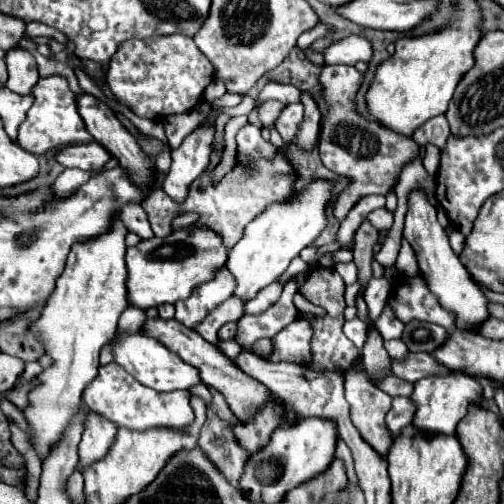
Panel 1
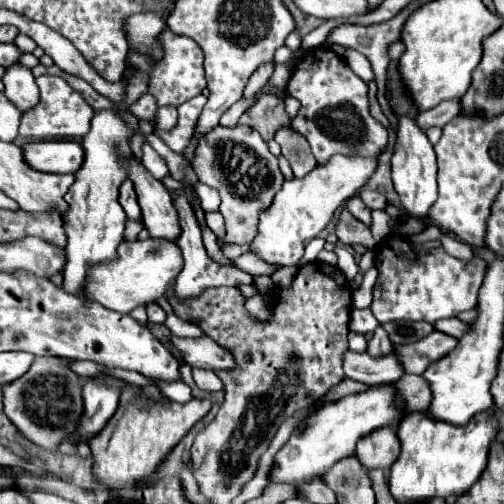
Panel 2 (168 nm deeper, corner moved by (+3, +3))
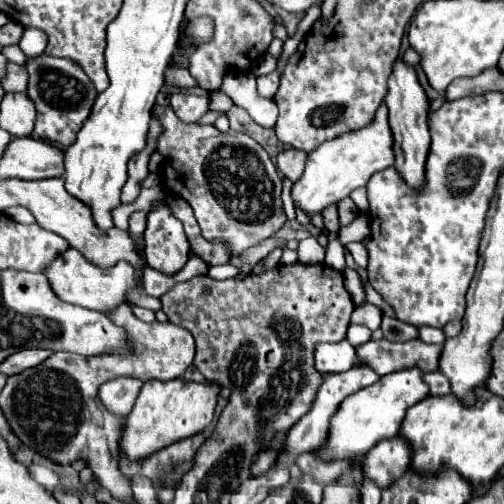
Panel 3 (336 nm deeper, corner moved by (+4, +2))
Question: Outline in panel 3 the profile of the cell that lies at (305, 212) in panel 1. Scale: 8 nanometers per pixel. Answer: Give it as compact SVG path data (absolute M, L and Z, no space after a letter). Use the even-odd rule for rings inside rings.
M383 101L375 112L371 124L359 130L345 132L343 136L337 136L329 142L323 142L321 146L317 146L313 152L307 154L305 174L299 180L299 184L293 186L291 198L299 204L303 212L319 214L321 208L329 204L337 204L339 200L349 196L351 190L365 186L375 172L389 168L393 162L395 162L393 134L389 128L388 109Z

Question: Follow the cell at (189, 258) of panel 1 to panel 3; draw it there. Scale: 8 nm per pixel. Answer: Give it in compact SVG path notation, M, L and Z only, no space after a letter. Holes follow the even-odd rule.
M75 248L65 250L63 258L55 258L47 268L43 268L43 274L47 276L57 298L99 312L117 308L117 304L127 302L125 292L135 284L135 272L129 262L117 262L113 268L97 268L95 264L89 264L89 260L85 260Z

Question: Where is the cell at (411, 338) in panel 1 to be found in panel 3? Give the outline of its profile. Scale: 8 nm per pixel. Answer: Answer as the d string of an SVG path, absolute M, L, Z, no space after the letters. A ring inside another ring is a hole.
M383 316L381 330L383 330L383 338L393 340L393 342L407 342L407 340L417 338L417 328L415 326L405 324L401 320L395 320L395 318L387 318L387 316Z

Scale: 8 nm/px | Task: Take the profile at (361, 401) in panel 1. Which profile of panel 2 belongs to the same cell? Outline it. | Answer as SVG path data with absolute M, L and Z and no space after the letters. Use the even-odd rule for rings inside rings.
M392 427L374 429L370 435L364 435L356 443L356 455L364 467L390 469L390 465L400 455L400 443L396 431Z

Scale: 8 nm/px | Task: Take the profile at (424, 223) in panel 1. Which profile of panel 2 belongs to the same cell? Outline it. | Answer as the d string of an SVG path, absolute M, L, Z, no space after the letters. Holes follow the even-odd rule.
M402 117L398 127L398 141L392 155L392 181L400 197L402 209L410 217L426 217L434 201L438 199L436 191L436 153L428 137L416 127L414 119Z

